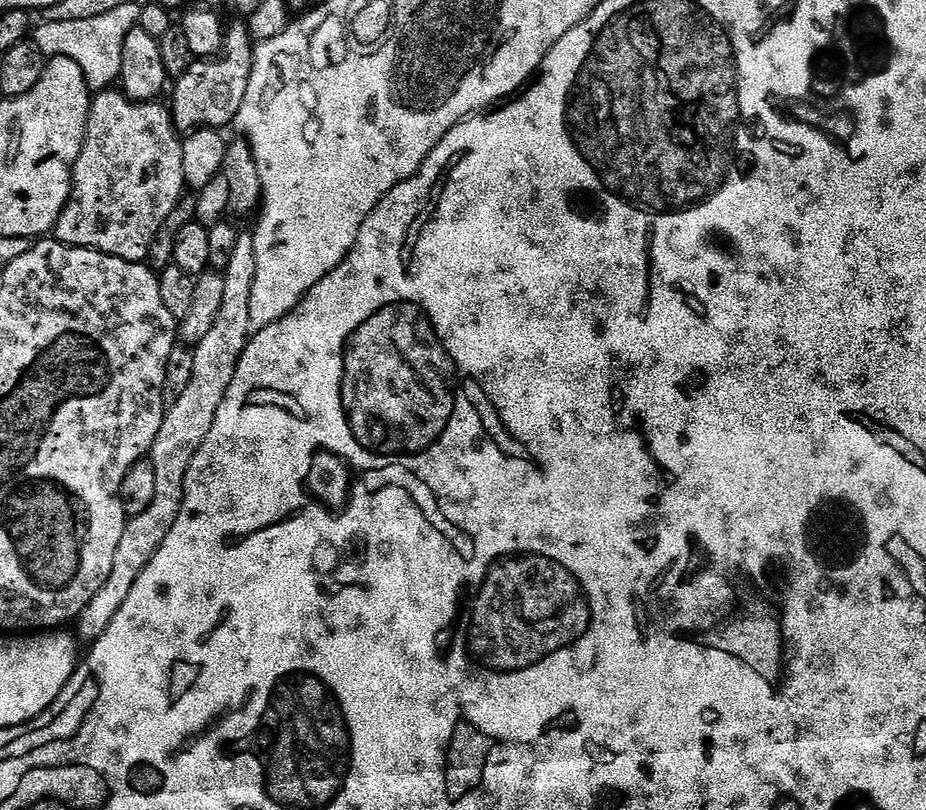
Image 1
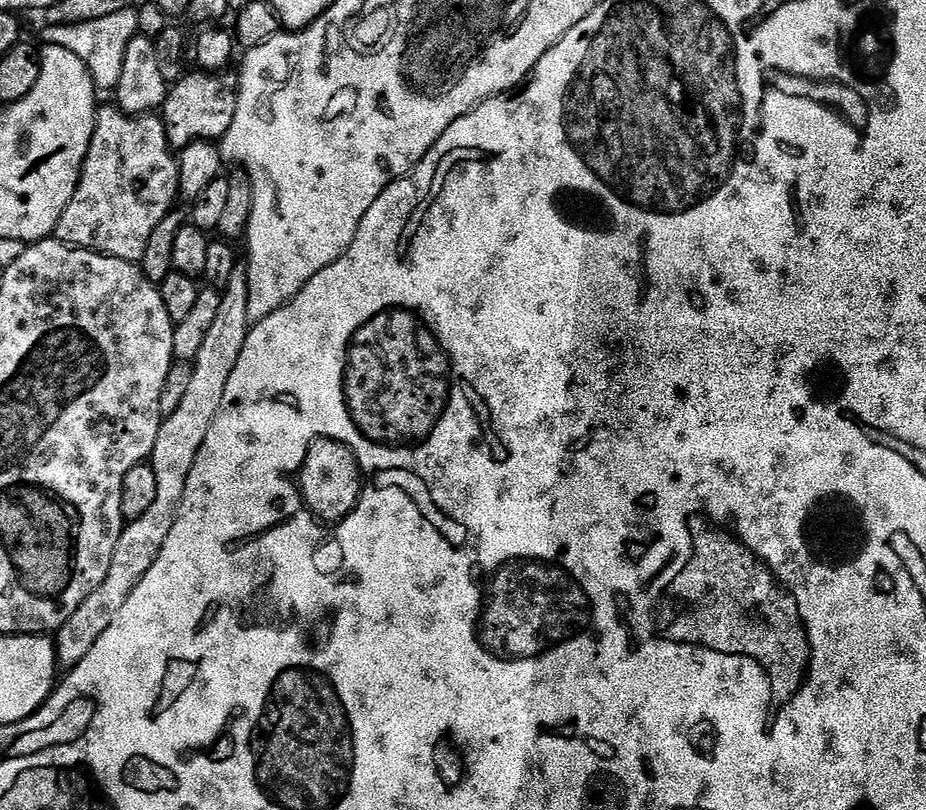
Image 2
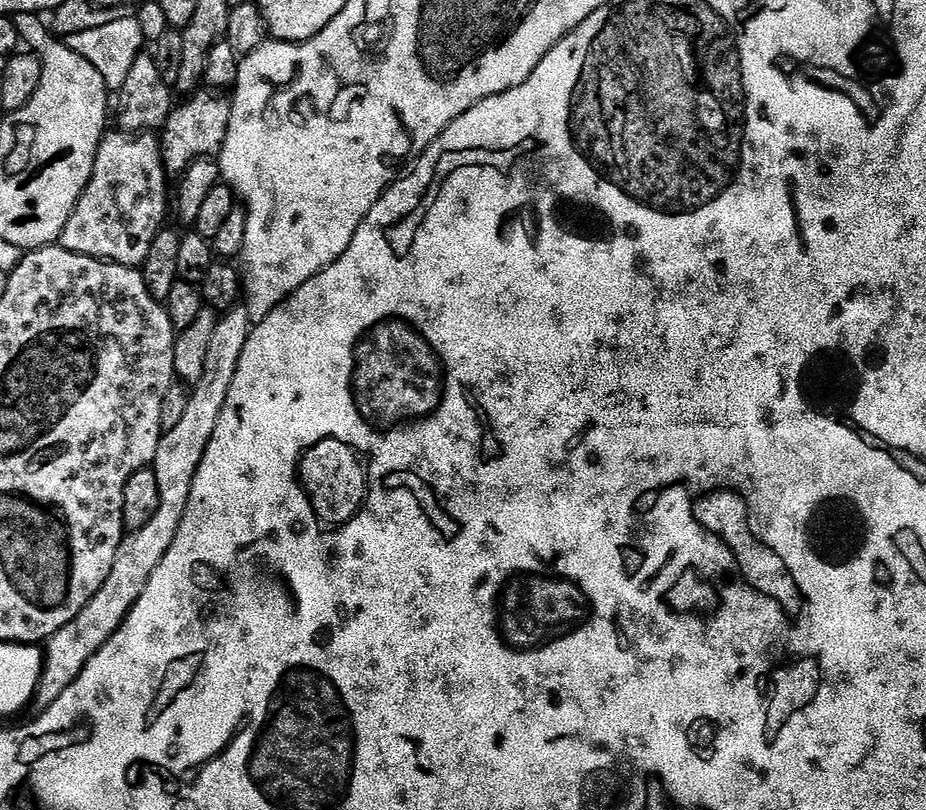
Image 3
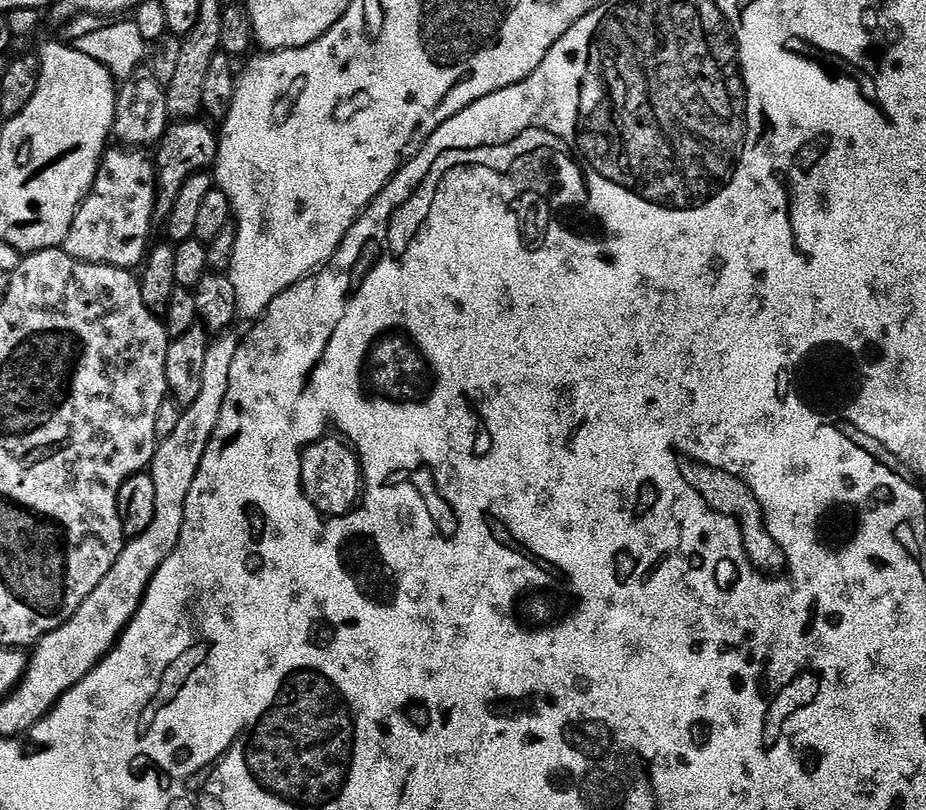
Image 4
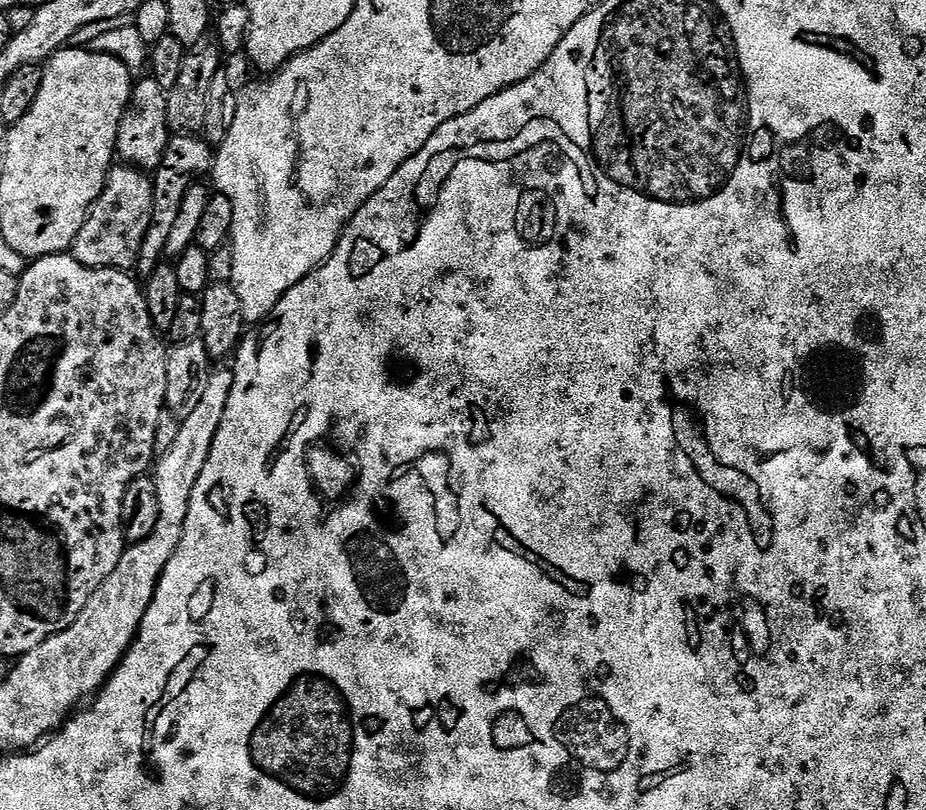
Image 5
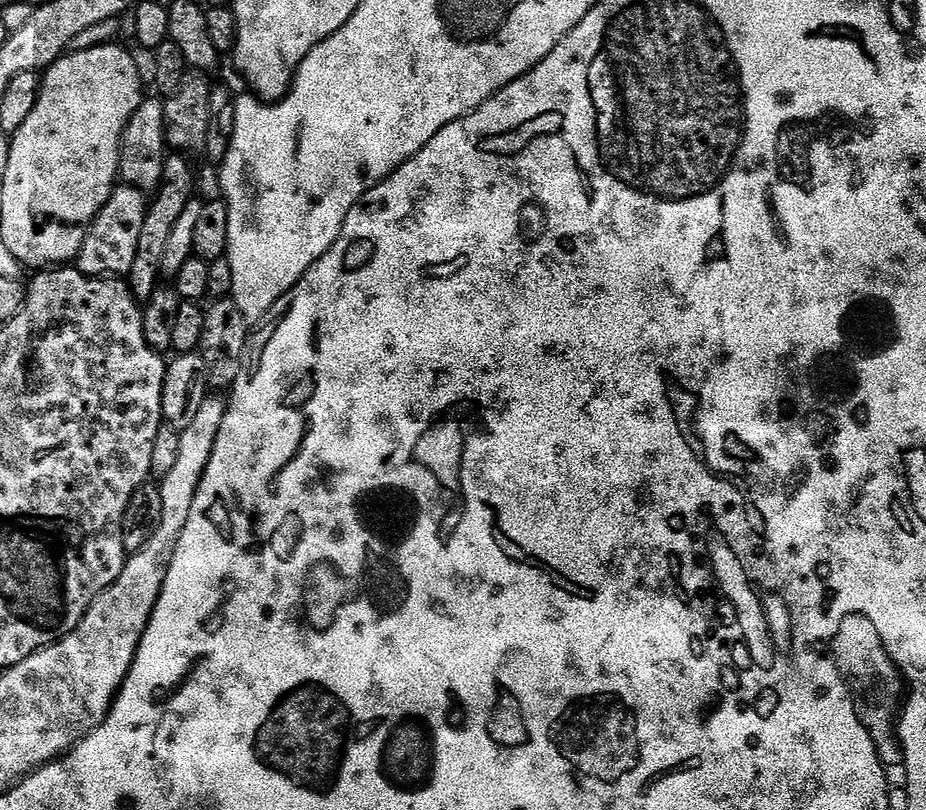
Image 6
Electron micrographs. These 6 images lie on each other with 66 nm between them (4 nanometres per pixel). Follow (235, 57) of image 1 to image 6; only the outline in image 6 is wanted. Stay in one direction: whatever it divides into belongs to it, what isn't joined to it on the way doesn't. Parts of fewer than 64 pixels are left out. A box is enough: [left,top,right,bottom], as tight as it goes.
[126,154,196,302]

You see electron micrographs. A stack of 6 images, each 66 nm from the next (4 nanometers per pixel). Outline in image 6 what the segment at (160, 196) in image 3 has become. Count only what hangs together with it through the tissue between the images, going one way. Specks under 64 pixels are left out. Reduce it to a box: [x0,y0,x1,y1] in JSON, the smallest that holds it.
[74,186,149,278]

